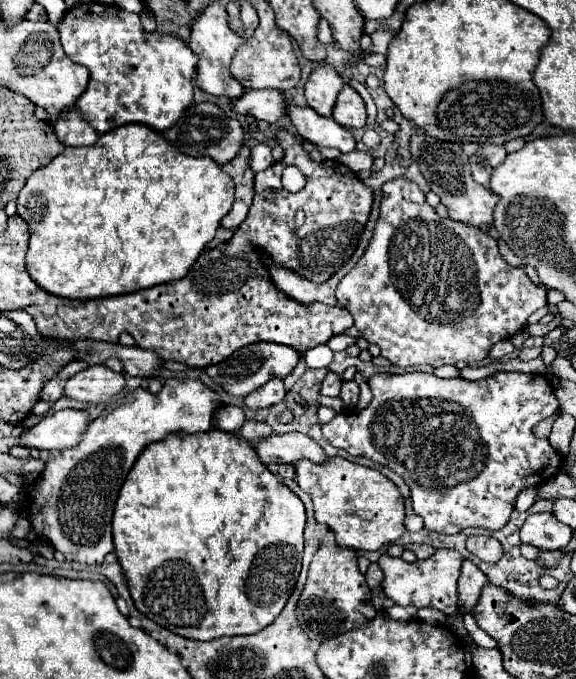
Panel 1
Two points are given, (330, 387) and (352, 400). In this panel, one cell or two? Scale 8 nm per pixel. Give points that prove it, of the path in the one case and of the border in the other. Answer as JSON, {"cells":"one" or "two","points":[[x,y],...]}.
{"cells":"two","points":[[339,396],[343,381]]}

